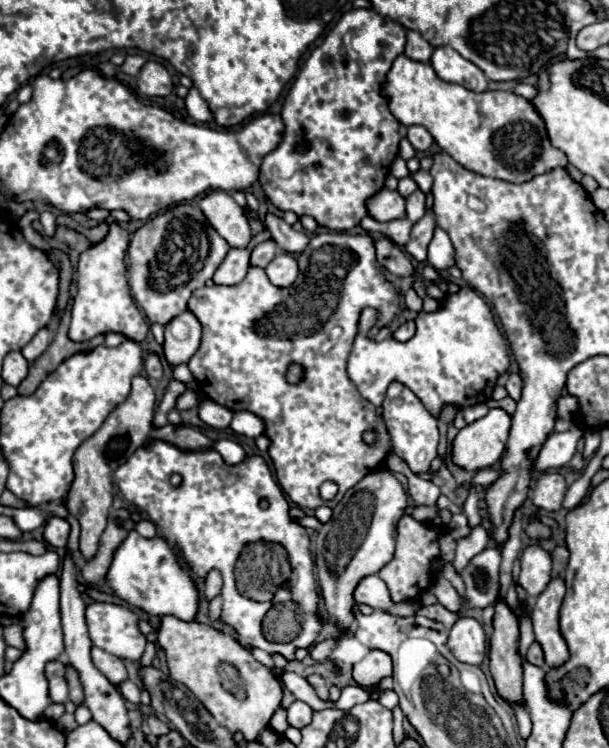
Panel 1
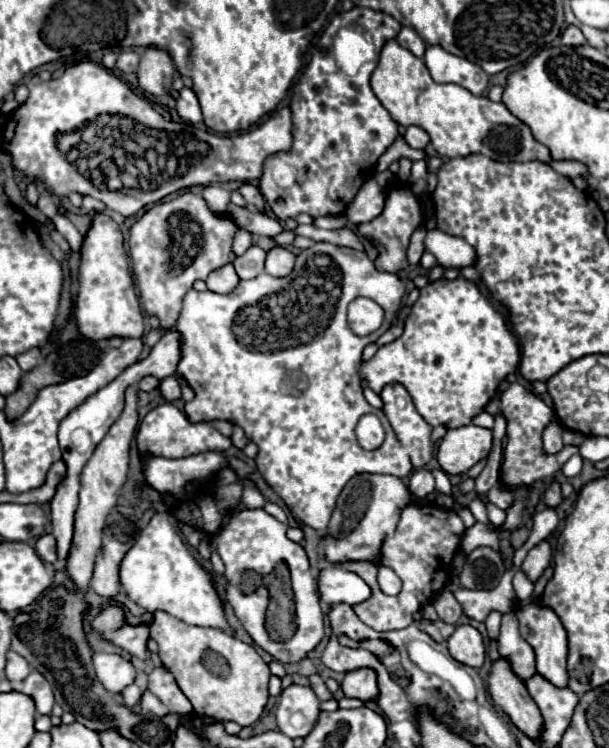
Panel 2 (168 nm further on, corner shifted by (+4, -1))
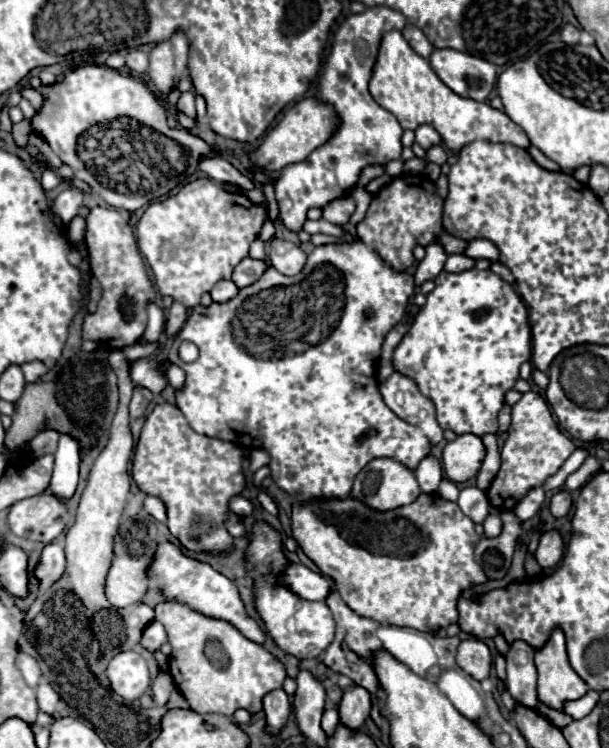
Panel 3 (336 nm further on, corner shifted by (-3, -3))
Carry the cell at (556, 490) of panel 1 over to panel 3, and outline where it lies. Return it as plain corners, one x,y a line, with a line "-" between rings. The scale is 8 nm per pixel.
564,489
556,491
556,493
552,495
552,499
550,499
550,511
552,511
554,517
564,517
564,515
568,515
570,505
572,505
572,497
570,497
570,493
564,491

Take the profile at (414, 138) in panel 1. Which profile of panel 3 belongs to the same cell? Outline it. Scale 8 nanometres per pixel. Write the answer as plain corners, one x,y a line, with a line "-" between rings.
420,125
420,127
416,129
416,143
418,143
422,149
428,151
430,147
440,145
442,139
440,139
440,135
438,135
430,125

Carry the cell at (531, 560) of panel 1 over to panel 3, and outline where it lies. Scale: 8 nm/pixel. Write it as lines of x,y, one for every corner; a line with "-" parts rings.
546,531
540,537
540,545
536,551
536,561
542,569
552,569
558,565
558,561
562,559
564,553
564,541
560,537
558,531

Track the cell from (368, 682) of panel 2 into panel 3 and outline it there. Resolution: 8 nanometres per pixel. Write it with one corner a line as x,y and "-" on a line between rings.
352,685
348,691
344,691
344,697
338,705
340,719
344,719
348,727
362,727
362,723
370,715
370,709
372,709
372,697
360,685

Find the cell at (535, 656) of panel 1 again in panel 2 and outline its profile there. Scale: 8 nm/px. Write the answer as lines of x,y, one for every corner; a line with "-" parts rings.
513,611
502,616
499,633
499,655
509,661
513,673
527,681
535,673
535,653
519,635
519,622

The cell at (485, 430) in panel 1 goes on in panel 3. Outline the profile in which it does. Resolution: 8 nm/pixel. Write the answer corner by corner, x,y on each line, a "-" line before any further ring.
464,433
446,443
442,451
442,467
450,481
464,483
478,473
484,457
486,447
482,439
474,433

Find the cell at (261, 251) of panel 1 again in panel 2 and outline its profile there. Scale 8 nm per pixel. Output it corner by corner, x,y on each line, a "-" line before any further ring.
249,247
241,257
235,257
233,267
235,267
239,279
253,279
263,273
265,251
261,247

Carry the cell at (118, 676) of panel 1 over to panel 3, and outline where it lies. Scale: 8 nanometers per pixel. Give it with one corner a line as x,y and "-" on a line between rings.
122,651
108,663
108,679
112,689
126,701
136,701
150,689
148,665
136,651

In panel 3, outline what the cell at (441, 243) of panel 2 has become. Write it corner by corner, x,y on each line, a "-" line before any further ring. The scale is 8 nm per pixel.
472,239
468,241
466,249
464,249
464,255
470,257
470,259
488,259
488,261
498,261
498,251
496,251
496,245
488,239

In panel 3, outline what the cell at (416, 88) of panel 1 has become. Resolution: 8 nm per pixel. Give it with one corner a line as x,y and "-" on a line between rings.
390,31
380,43
378,59
370,81
370,93
376,103
396,115
398,123
404,129
416,129
420,127
420,123
432,125
440,133
442,143
448,151
460,153
466,145
478,139
490,143
510,143
522,149
530,147
530,141
524,131
520,131
520,127
516,127
516,123
512,123
512,119
504,111
490,107
488,103
460,97
452,89
448,89
432,71
430,63
424,57
416,55
412,47
408,47
400,31

